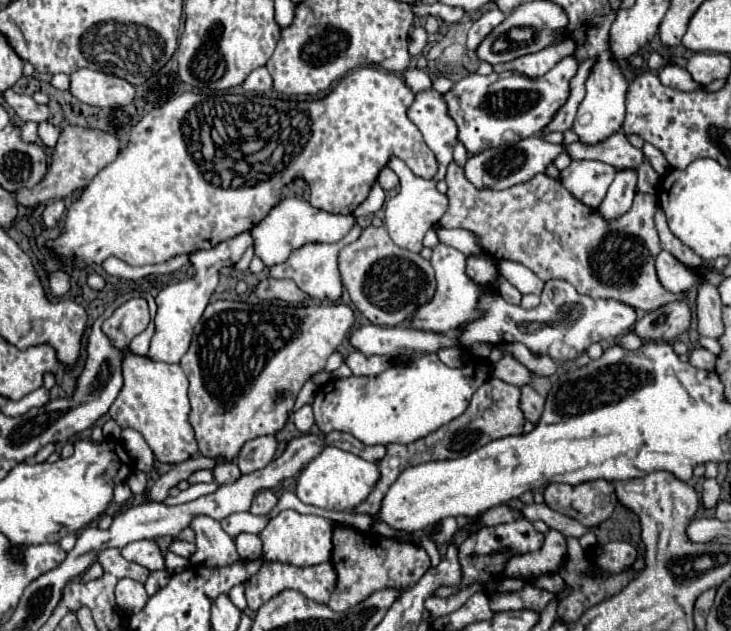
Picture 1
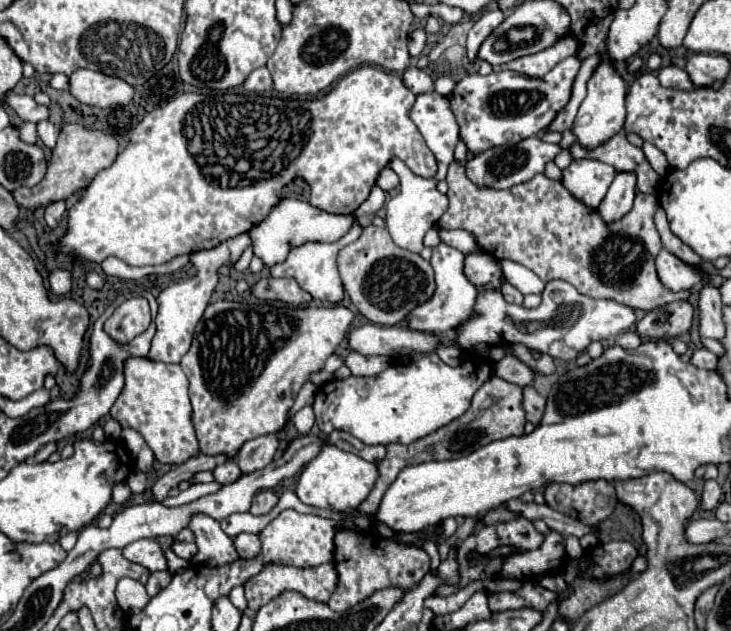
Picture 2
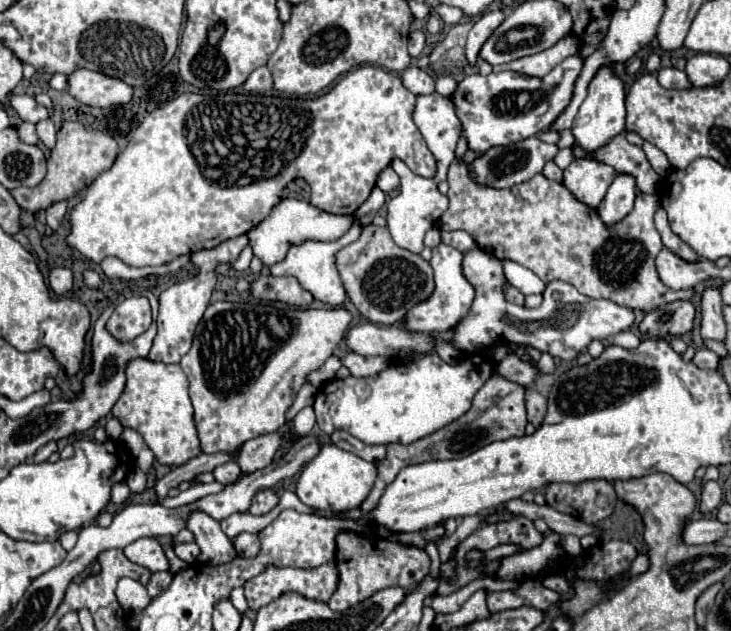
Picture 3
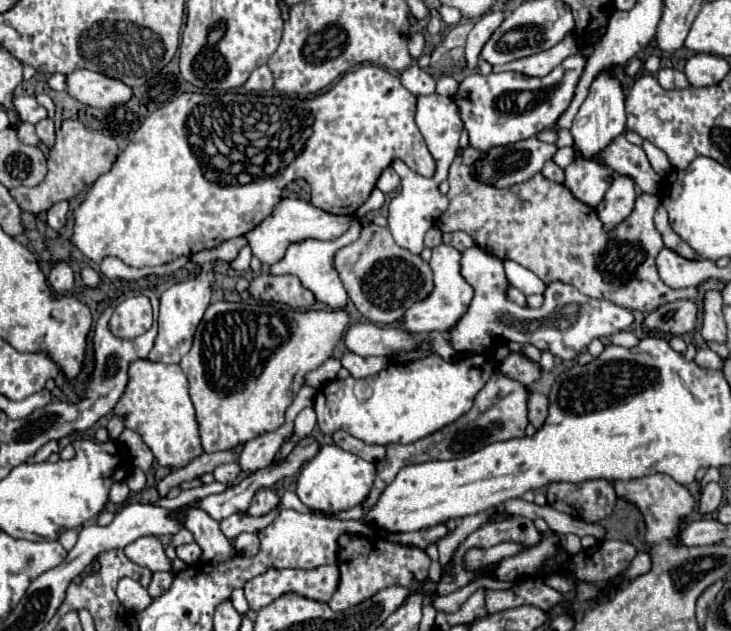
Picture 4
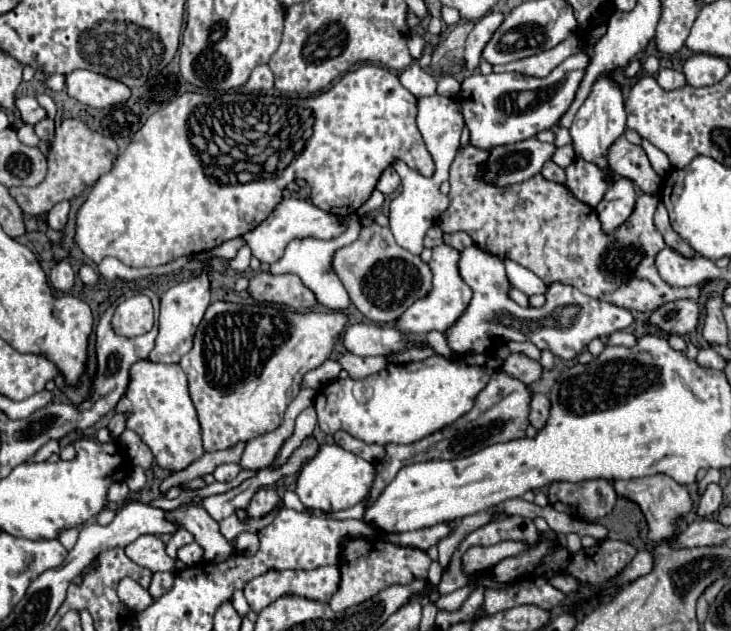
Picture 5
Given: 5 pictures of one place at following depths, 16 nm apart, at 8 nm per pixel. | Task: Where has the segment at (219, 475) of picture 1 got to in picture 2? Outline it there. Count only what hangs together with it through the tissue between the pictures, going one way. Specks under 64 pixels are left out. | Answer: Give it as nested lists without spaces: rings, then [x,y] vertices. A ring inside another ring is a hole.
[[[230,460],[230,462],[226,462],[226,464],[216,466],[216,468],[212,470],[212,474],[214,474],[216,482],[220,482],[220,484],[232,484],[232,482],[236,482],[236,480],[240,478],[242,472],[240,472],[238,464],[236,464],[234,460]]]

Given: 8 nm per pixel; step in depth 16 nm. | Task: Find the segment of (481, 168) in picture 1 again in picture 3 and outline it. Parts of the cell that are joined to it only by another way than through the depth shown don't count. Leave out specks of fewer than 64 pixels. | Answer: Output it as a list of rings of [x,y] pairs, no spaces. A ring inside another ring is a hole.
[[[532,136],[532,138],[520,140],[516,144],[508,144],[508,146],[500,146],[500,148],[490,148],[488,152],[484,152],[478,160],[474,160],[470,164],[470,168],[472,168],[470,176],[478,184],[488,184],[492,188],[510,188],[510,186],[520,184],[520,182],[526,182],[534,174],[542,172],[544,164],[548,160],[552,160],[556,152],[558,152],[558,146],[556,144],[546,144],[546,142],[538,140],[536,136]]]

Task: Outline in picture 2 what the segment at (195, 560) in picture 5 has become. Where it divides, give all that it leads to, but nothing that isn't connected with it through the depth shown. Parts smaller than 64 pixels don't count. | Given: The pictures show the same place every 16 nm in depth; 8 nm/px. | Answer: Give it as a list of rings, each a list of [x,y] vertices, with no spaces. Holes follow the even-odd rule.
[[[174,542],[172,550],[176,556],[184,558],[186,562],[192,562],[192,556],[196,556],[196,544],[186,544],[186,542]]]

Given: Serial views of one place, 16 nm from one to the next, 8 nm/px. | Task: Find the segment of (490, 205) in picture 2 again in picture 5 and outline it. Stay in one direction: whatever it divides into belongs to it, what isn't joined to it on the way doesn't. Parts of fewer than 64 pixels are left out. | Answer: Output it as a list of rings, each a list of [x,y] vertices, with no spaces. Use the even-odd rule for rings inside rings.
[[[466,144],[458,150],[456,160],[450,168],[450,206],[440,216],[440,228],[444,233],[466,232],[472,236],[474,244],[486,252],[492,252],[500,258],[510,258],[524,268],[532,270],[540,280],[544,280],[548,286],[554,282],[570,284],[578,288],[582,294],[588,294],[598,300],[606,300],[610,304],[638,310],[638,312],[654,312],[666,302],[674,302],[680,298],[698,298],[702,286],[688,286],[688,288],[674,288],[666,284],[654,264],[656,254],[666,246],[664,238],[652,224],[652,214],[656,210],[656,198],[650,194],[642,194],[636,200],[636,208],[632,216],[612,234],[604,234],[600,228],[600,220],[596,212],[580,202],[578,198],[568,192],[566,186],[560,186],[556,182],[544,180],[540,174],[532,176],[526,182],[512,184],[506,188],[500,188],[492,182],[484,180],[486,162],[490,152],[482,150],[478,146]]]

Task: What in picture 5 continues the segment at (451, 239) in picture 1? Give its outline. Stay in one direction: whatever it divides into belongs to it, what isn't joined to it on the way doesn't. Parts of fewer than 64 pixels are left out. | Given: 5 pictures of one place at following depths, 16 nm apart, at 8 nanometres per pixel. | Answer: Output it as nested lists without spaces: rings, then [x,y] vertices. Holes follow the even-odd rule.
[[[456,232],[456,234],[444,234],[444,242],[456,250],[462,250],[466,246],[472,246],[472,238],[466,232]]]

